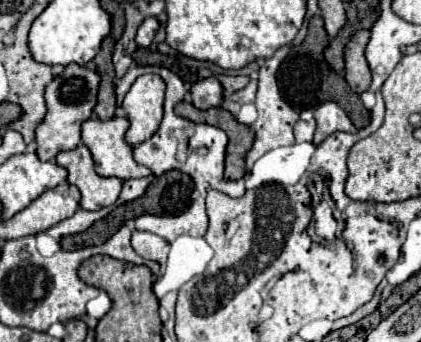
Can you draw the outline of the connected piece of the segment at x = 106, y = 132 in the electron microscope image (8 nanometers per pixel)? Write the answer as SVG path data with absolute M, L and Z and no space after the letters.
M91 117L81 127L81 139L91 151L95 159L95 171L103 177L117 177L117 179L133 179L133 177L147 177L149 169L137 165L131 147L123 141L123 135L129 127L125 117L113 117L109 121L101 121Z

